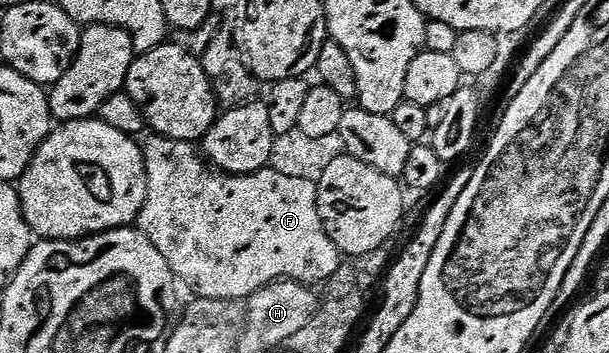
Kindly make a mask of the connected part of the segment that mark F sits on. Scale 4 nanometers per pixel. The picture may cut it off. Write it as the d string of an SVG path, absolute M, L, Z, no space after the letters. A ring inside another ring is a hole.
M150 136L149 142L144 142L143 152L145 154L145 170L147 171L147 199L141 208L141 214L137 216L136 228L141 230L141 234L150 241L167 259L171 271L182 282L185 281L194 289L198 298L207 300L225 300L244 302L255 291L259 291L272 281L299 281L302 285L310 287L318 283L324 283L333 276L336 269L343 262L343 254L337 250L335 243L327 235L323 227L323 219L319 219L317 210L317 182L311 179L297 179L294 176L281 175L277 171L267 168L261 169L257 173L248 173L234 177L232 173L223 173L213 168L204 156L199 152L198 146L191 141L180 141L179 139L167 139L166 137Z

